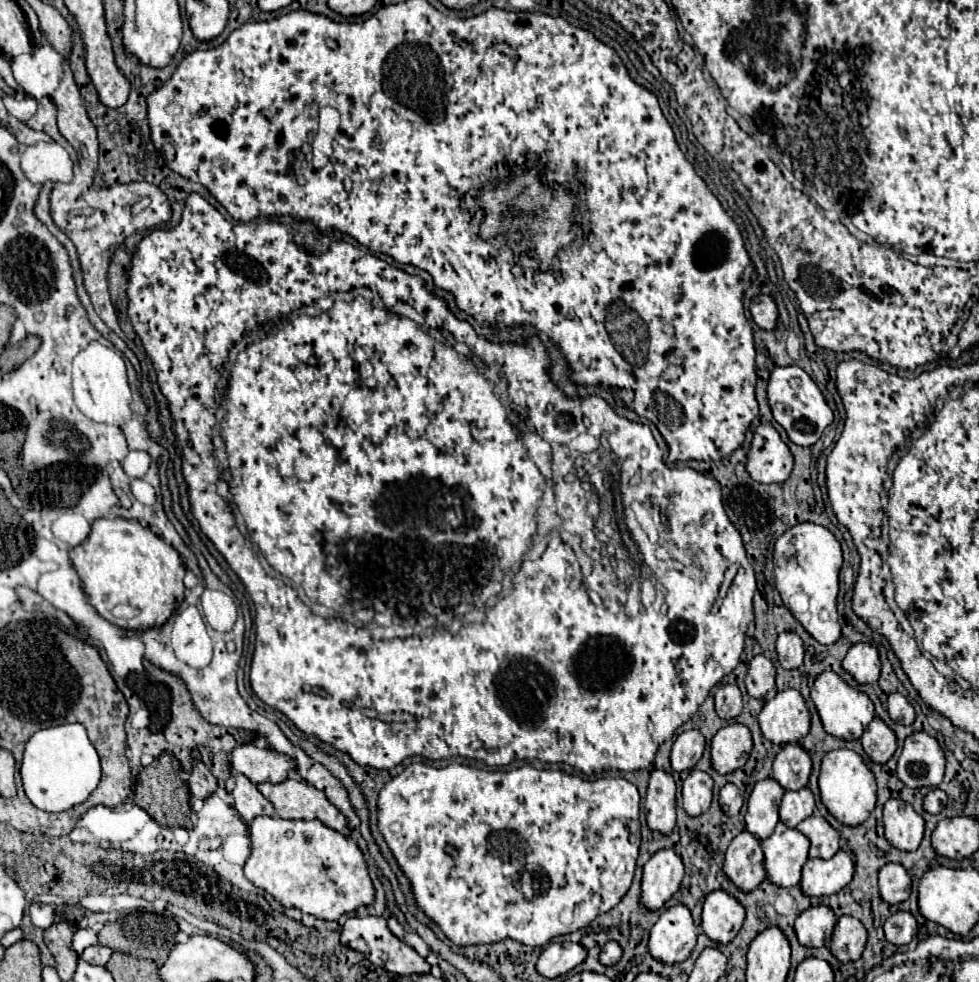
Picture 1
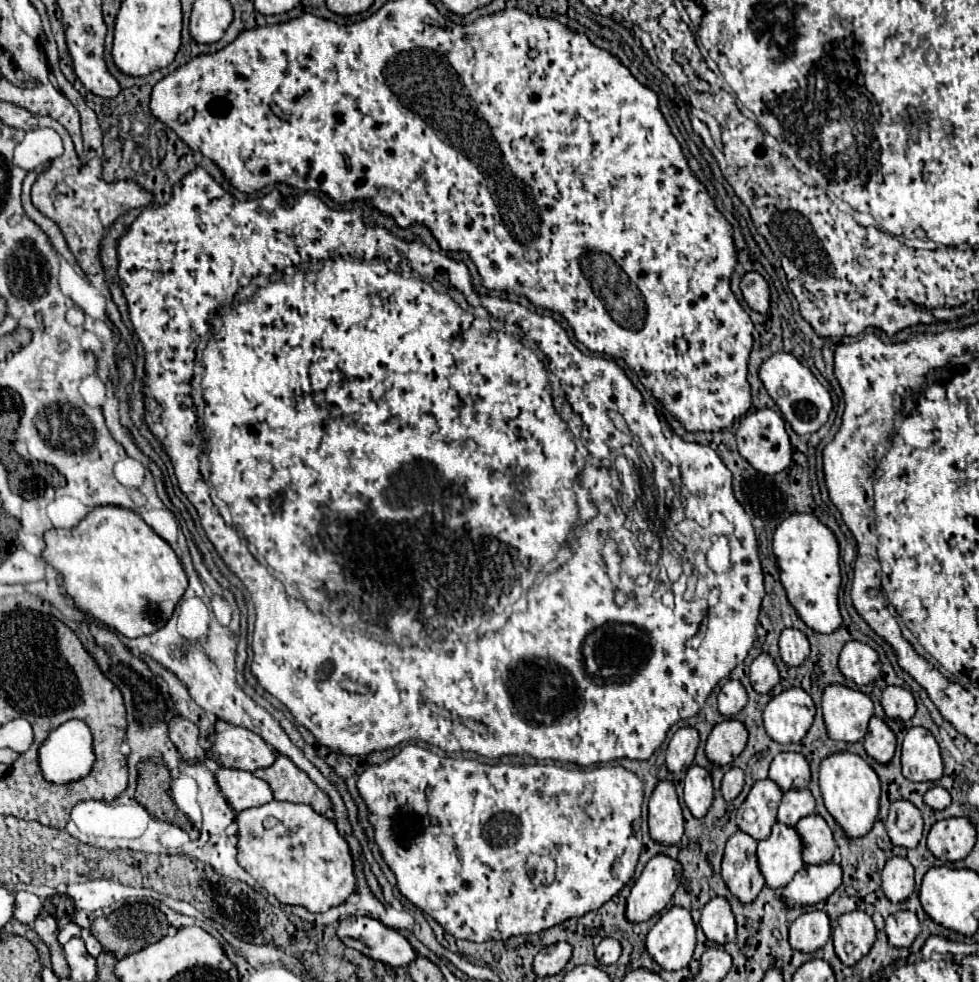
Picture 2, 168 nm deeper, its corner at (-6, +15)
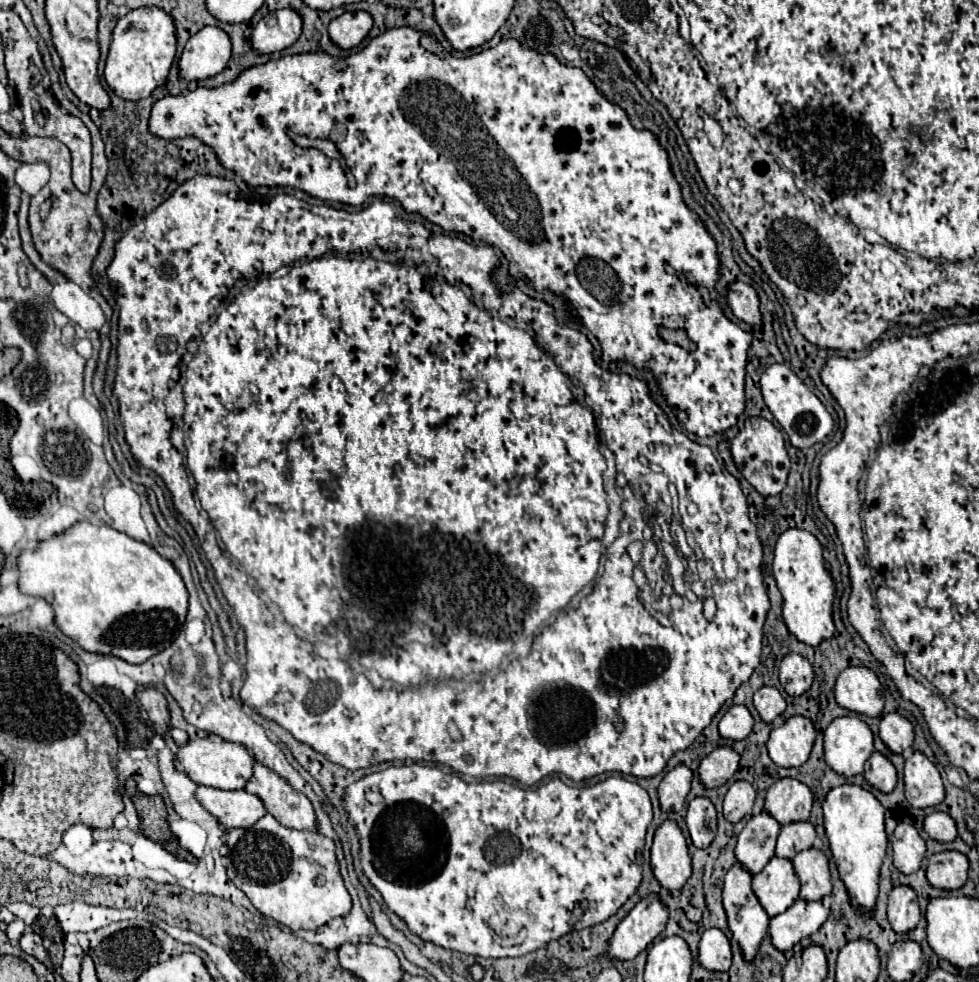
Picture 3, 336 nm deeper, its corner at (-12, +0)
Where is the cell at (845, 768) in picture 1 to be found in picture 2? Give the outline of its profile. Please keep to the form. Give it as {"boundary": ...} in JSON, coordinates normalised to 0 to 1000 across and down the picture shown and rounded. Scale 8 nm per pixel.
{"boundary":[[[860,765],[844,771],[844,775],[838,779],[838,805],[844,824],[860,840],[866,852],[880,852],[891,844],[891,838],[897,832],[899,795],[893,783],[878,769]]]}

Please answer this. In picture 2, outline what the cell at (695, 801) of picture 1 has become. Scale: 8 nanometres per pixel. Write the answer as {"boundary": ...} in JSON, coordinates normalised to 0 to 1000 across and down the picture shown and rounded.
{"boundary":[[[707,779],[699,793],[699,816],[703,824],[707,826],[709,832],[719,832],[727,820],[727,814],[729,803],[725,787],[715,779]]]}

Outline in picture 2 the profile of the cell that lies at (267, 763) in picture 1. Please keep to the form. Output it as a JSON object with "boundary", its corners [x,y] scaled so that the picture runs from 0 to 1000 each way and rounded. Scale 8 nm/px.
{"boundary":[[[233,740],[225,744],[215,765],[221,771],[227,769],[227,781],[239,781],[249,785],[276,781],[284,769],[276,759],[272,759],[272,755],[268,755],[268,751],[249,740]]]}

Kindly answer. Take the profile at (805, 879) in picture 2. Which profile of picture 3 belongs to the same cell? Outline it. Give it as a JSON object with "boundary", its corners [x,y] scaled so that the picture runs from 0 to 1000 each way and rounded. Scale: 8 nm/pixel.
{"boundary":[[[811,919],[803,929],[787,937],[787,957],[797,969],[809,967],[815,959],[836,949],[848,927],[840,919]]]}

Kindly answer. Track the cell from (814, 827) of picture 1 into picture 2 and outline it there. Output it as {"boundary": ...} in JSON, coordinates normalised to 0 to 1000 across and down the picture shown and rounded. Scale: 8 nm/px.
{"boundary":[[[831,828],[827,832],[819,832],[819,836],[815,836],[815,840],[813,840],[813,846],[819,852],[819,858],[821,858],[819,873],[821,873],[821,879],[825,879],[825,881],[846,879],[850,875],[852,867],[856,865],[850,844],[836,828]]]}

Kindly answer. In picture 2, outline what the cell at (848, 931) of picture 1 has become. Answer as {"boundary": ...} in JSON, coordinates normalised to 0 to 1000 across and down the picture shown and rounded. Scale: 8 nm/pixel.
{"boundary":[[[868,928],[856,934],[850,946],[850,958],[856,977],[862,983],[872,983],[893,962],[895,946],[889,934],[880,928]]]}

